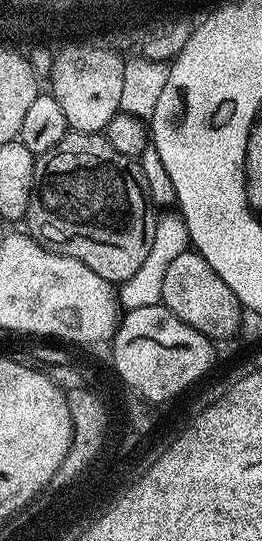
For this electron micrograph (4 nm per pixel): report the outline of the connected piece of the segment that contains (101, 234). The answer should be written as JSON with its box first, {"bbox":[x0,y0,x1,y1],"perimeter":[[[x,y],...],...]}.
{"bbox":[25,131,157,283],"perimeter":[[[68,131],[48,153],[36,156],[25,218],[26,232],[63,256],[85,263],[85,267],[101,275],[101,279],[122,283],[141,268],[145,255],[149,255],[149,247],[153,247],[156,220],[157,209],[151,203],[142,164],[134,157],[121,155],[121,151],[113,151],[103,133]]]}

